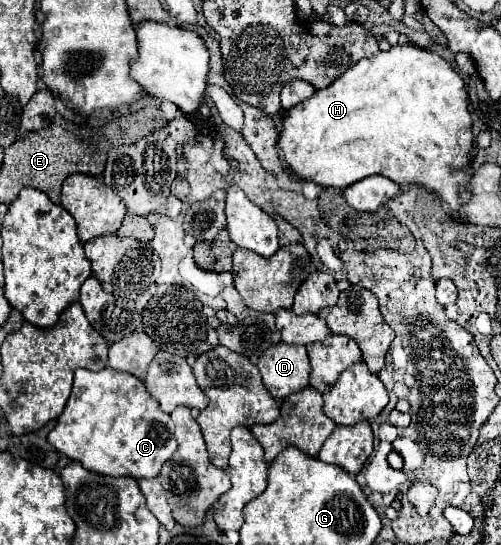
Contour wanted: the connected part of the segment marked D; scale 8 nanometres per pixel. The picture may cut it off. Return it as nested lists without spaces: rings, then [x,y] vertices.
[[[275,344],[259,358],[259,370],[263,376],[263,386],[273,398],[287,398],[309,386],[309,358],[303,346]]]

